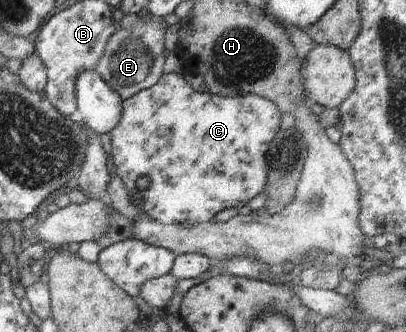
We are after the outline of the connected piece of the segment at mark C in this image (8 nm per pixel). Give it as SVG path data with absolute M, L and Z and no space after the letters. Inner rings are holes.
M175 73L164 74L160 81L153 85L153 87L142 90L130 99L123 100L121 103L121 121L115 129L111 129L111 151L110 157L117 168L117 175L123 181L125 189L127 189L130 200L142 212L161 223L179 223L184 225L198 225L199 223L206 223L223 210L235 208L240 209L254 198L257 197L265 189L267 185L267 169L269 165L265 163L265 153L269 151L269 143L271 139L280 131L282 113L277 107L265 100L263 97L257 95L244 95L238 97L221 97L213 95L210 92L197 93L191 85L185 82L182 75L175 75ZM143 175L147 175L151 179L149 185L143 189L137 189L136 182Z

